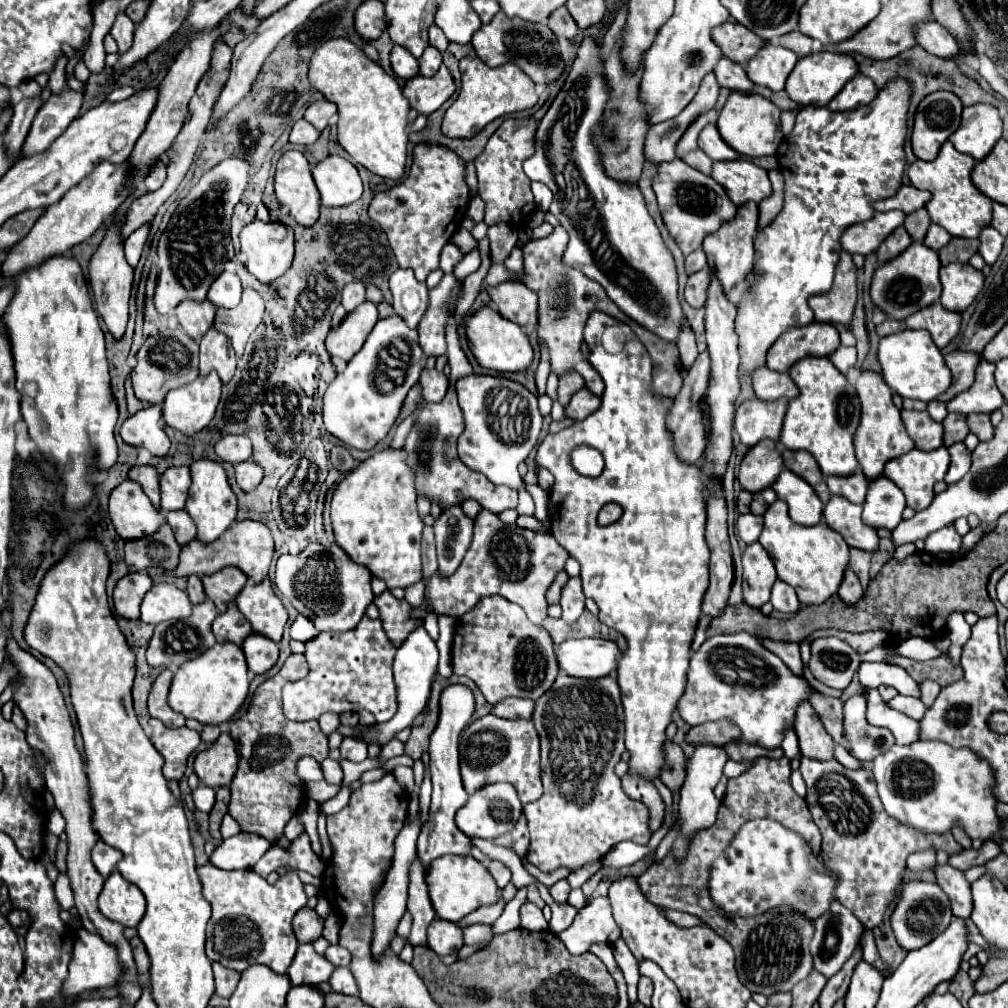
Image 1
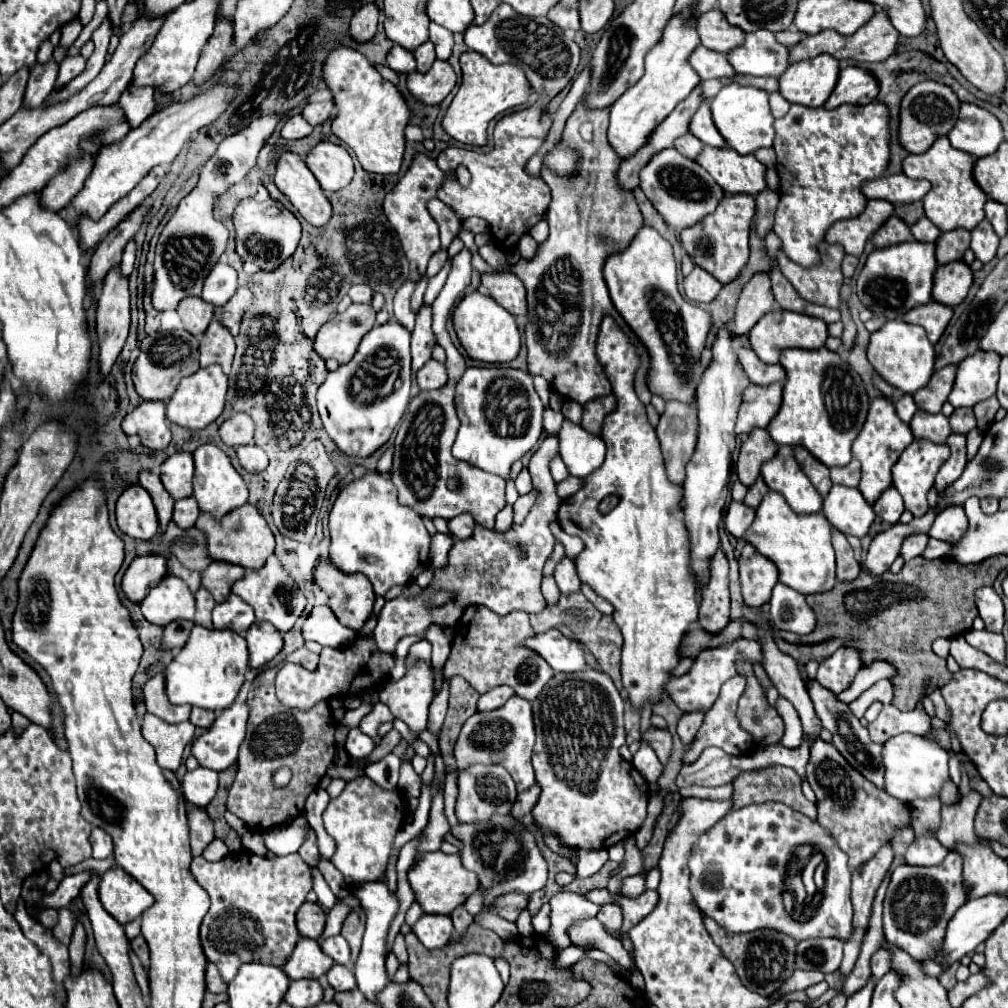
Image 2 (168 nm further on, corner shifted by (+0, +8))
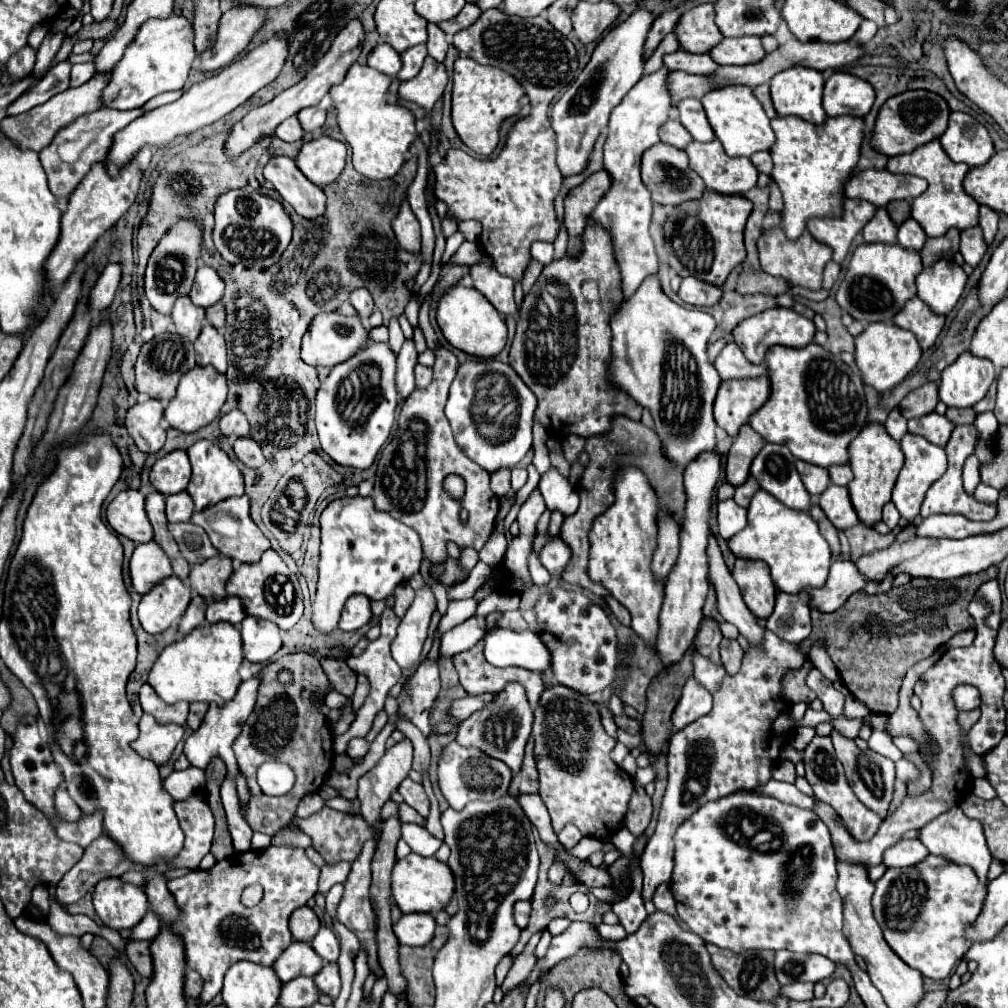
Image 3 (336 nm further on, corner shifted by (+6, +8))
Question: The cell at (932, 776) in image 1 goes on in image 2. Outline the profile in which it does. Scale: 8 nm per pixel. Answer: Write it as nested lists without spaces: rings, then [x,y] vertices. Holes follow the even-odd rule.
[[[899,735],[885,743],[883,749],[883,765],[885,765],[885,781],[887,781],[887,793],[893,797],[911,803],[913,799],[921,797],[933,797],[941,791],[941,785],[949,779],[947,771],[949,755],[943,747],[939,747],[933,741],[927,741],[923,737],[915,735]]]

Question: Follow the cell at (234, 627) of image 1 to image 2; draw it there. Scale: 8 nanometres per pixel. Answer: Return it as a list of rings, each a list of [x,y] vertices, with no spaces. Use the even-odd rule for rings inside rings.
[[[229,595],[225,603],[215,605],[213,609],[213,627],[215,629],[235,629],[237,633],[245,633],[251,623],[255,621],[251,605],[247,605],[243,599]]]

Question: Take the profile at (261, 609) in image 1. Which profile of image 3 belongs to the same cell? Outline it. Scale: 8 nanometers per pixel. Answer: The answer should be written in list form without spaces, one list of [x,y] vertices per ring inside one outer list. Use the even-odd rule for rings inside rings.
[[[273,549],[263,553],[259,563],[251,563],[251,565],[243,563],[231,575],[227,583],[227,593],[237,595],[243,601],[247,615],[273,621],[279,629],[291,629],[303,615],[303,595],[297,575],[289,571],[289,567],[281,561],[281,557]]]

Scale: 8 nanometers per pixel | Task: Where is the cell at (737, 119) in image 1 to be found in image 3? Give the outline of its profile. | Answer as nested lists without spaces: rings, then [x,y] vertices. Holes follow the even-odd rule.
[[[729,85],[723,89],[713,89],[701,99],[707,119],[717,135],[717,139],[723,143],[725,153],[731,157],[751,157],[757,151],[767,151],[773,141],[775,133],[769,125],[769,117],[765,115],[761,103],[753,95],[751,87],[745,85]]]

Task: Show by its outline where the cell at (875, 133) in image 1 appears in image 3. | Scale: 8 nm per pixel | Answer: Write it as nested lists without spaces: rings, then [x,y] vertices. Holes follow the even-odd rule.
[[[795,115],[771,119],[775,131],[775,143],[769,149],[773,157],[771,177],[777,181],[783,193],[783,211],[779,227],[795,241],[807,229],[813,217],[841,217],[845,201],[845,183],[861,157],[863,143],[863,117],[827,117],[825,123],[809,123]]]

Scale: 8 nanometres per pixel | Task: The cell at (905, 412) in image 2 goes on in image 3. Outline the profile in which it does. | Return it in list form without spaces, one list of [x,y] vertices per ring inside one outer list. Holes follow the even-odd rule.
[[[895,407],[895,409],[889,413],[889,417],[887,417],[887,421],[885,421],[885,427],[887,427],[889,435],[891,435],[895,441],[901,441],[901,437],[907,433],[907,419],[901,417],[899,407]]]

